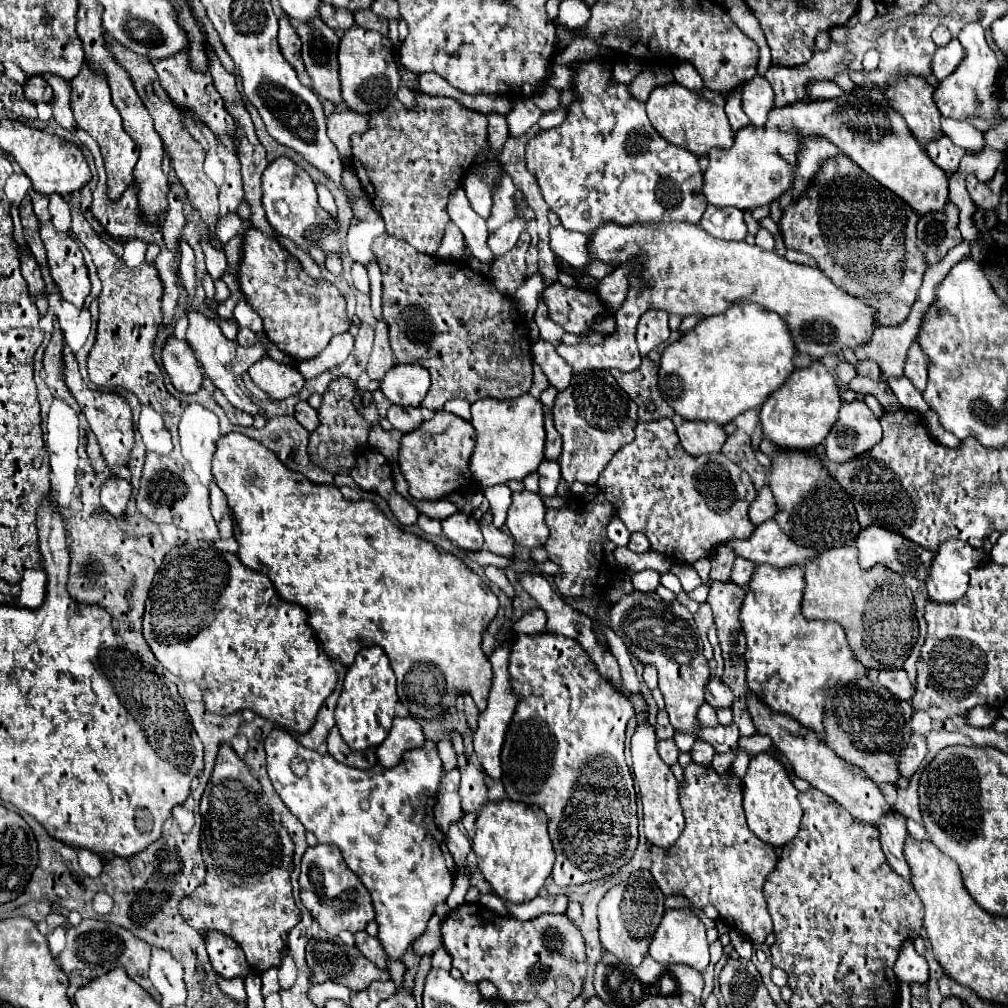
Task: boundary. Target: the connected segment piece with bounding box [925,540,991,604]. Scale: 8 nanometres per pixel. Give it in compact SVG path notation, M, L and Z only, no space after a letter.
M947 540L933 558L927 578L929 598L939 604L955 602L967 592L969 570L987 564L991 558L983 548L973 548L961 540Z

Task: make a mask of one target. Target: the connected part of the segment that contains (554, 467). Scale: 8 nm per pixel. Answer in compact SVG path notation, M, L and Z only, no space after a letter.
M543 460L539 466L539 496L541 498L551 498L557 494L557 486L559 486L559 464L551 462L551 460Z

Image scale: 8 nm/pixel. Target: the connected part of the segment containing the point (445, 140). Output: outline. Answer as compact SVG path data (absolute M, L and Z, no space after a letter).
M421 92L417 96L419 106L415 110L407 110L399 100L395 100L385 110L369 116L367 132L351 136L351 164L371 204L385 220L385 232L407 240L423 254L435 254L443 240L445 226L451 220L447 214L449 194L459 188L461 178L471 168L475 156L489 150L487 116L453 102L453 98L433 98Z

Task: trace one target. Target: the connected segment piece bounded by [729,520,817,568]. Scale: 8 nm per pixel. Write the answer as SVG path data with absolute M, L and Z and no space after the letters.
M775 520L763 522L747 540L733 540L729 546L737 556L743 556L755 564L771 564L775 568L805 566L805 562L815 560L817 552L805 546L797 546Z

